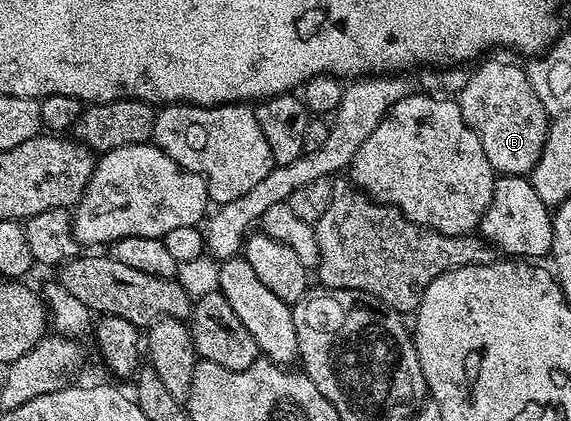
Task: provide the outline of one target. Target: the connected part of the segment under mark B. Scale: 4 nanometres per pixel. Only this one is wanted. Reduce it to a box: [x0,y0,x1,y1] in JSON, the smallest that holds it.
[458,62,550,175]

